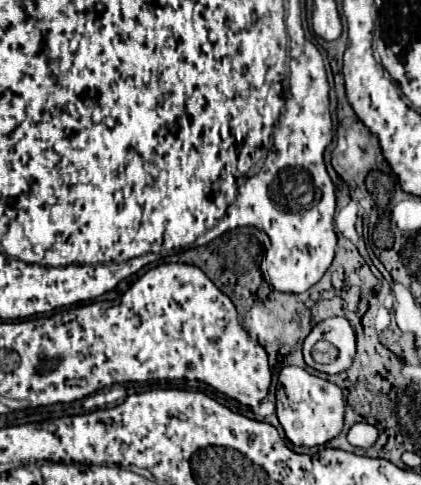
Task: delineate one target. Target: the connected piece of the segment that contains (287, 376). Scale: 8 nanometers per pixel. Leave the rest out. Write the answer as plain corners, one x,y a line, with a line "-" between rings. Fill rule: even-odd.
287,366
279,372
277,418
291,444
303,448
327,444
343,430
343,414
345,414
345,400
337,384
331,384
329,380
309,374
307,370
297,366

